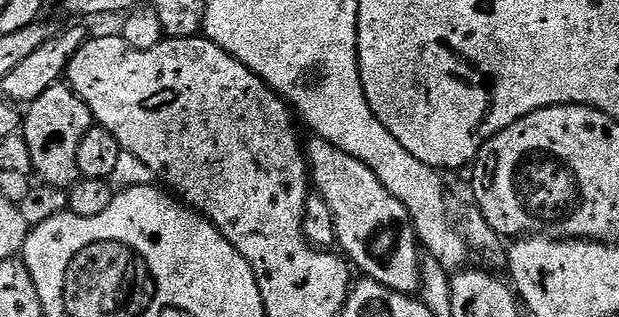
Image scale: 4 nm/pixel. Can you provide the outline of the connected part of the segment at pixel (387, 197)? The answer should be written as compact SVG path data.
M312 138L309 144L307 141L306 159L315 191L322 198L326 198L326 206L330 206L339 251L357 269L360 267L360 272L365 277L373 279L374 282L381 283L395 292L415 293L421 287L422 245L416 239L416 231L406 206L402 206L402 202L398 202L398 198L394 198L394 194L390 194L390 190L386 190L382 182L378 182L374 170L358 162L358 158L350 158L350 154L338 150L338 146L330 142L319 138Z

